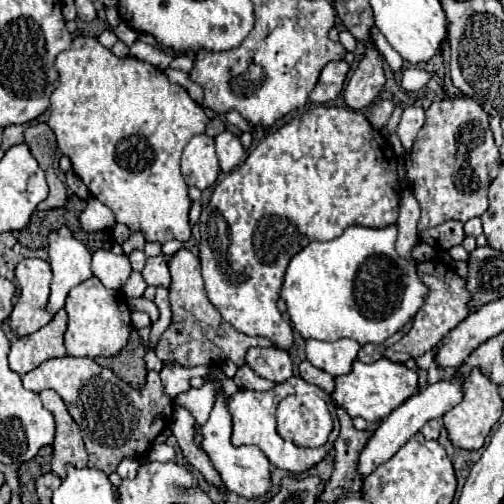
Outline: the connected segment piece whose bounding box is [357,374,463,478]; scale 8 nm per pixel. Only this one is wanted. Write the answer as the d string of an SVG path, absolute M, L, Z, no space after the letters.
M447 376L445 380L431 384L429 388L425 388L423 392L411 396L409 400L405 400L399 408L395 408L375 430L375 434L371 436L371 440L365 444L365 448L359 454L359 462L357 462L357 474L361 478L367 478L369 474L373 474L377 470L379 464L387 462L413 434L417 434L421 430L421 426L433 418L441 418L445 412L449 412L455 404L459 404L459 400L463 398L461 392L463 380L457 380L457 376Z

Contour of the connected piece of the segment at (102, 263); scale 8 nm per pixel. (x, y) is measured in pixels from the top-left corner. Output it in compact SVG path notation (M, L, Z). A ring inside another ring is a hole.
M97 250L93 254L93 264L91 264L93 274L103 282L105 288L115 288L119 290L129 274L131 274L131 264L127 260L127 256L117 256L109 250Z

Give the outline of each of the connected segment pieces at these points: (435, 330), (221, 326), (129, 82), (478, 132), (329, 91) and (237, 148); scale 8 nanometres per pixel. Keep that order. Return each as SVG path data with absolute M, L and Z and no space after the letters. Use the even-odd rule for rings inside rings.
M423 262L417 266L417 274L421 278L423 284L427 284L429 288L429 294L425 296L425 302L423 306L419 308L417 316L413 318L411 322L411 328L409 332L399 340L395 342L393 346L385 348L385 346L377 346L377 344L365 344L361 346L361 350L357 352L357 358L361 362L375 362L379 360L381 356L387 356L391 358L393 362L405 362L409 358L419 358L423 356L425 352L429 352L433 346L437 346L441 342L441 338L451 330L455 328L461 320L465 320L469 316L469 310L467 310L467 300L471 296L467 296L467 290L465 290L465 280L453 270L453 268L447 268L445 264L441 262Z
M181 248L171 256L167 262L169 274L171 274L171 286L169 286L169 302L171 302L171 324L161 334L155 354L163 364L179 364L185 368L209 364L217 366L221 360L233 360L237 366L245 364L245 352L251 346L273 346L267 338L261 336L247 336L239 330L235 330L229 322L223 320L223 316L213 308L209 302L205 290L203 290L203 278L201 278L201 264L199 258L189 252L187 248Z
M77 36L71 48L57 56L55 68L59 72L59 86L51 94L51 116L47 124L57 136L59 150L69 156L75 174L97 200L113 210L115 220L129 226L131 232L145 232L149 242L187 242L191 238L191 200L179 172L179 160L187 142L205 132L209 118L203 108L191 100L185 88L171 84L159 68L133 56L117 58L93 36Z
M445 98L425 110L425 124L417 132L411 154L405 160L409 190L421 206L419 232L445 220L467 222L481 216L489 202L487 190L499 172L499 148L489 128L489 116L477 100Z
M337 60L337 62L327 62L321 70L321 76L319 76L319 82L317 86L313 88L311 92L311 102L315 104L327 104L327 102L333 102L341 88L343 88L343 82L345 82L345 76L349 72L349 64L345 60Z
M221 132L219 136L215 136L215 150L217 150L219 166L221 166L223 172L233 170L245 154L239 138L233 136L231 132Z

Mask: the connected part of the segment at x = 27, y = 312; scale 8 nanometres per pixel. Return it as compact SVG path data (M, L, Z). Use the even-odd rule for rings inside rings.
M25 258L15 266L15 278L21 286L21 296L9 316L9 326L17 336L27 336L43 328L53 316L45 310L51 266L41 258Z

